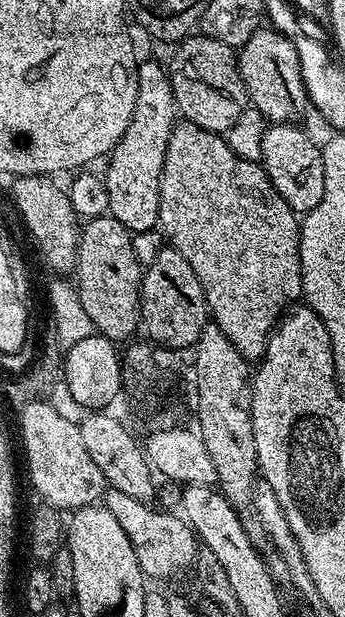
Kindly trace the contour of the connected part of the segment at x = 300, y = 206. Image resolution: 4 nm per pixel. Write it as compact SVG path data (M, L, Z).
M297 123L288 125L270 124L263 135L263 155L260 164L269 177L269 182L279 191L279 195L291 206L294 213L304 215L319 207L319 199L323 199L323 159L321 158L322 146L316 145L307 134L301 130Z

